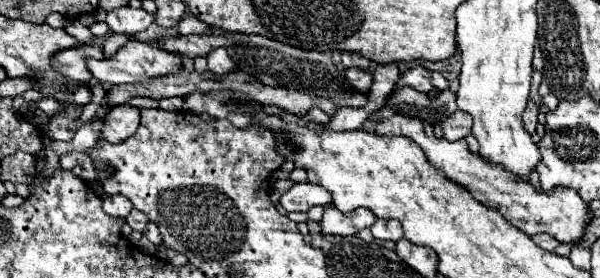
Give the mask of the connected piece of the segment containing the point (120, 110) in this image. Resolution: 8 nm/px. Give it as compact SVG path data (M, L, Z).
M118 105L112 109L102 123L102 139L110 143L120 143L134 135L140 125L140 111L132 105Z

